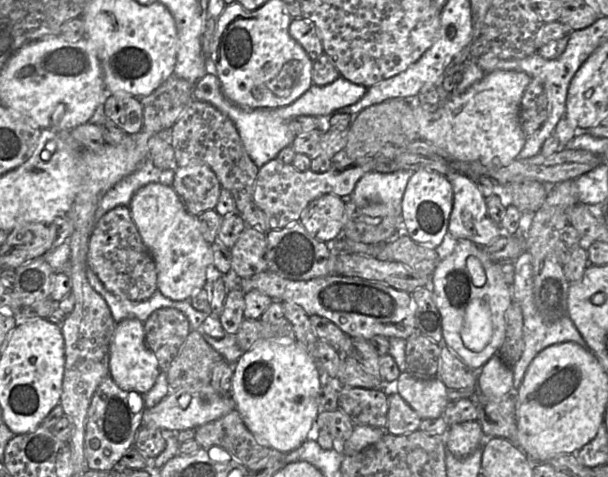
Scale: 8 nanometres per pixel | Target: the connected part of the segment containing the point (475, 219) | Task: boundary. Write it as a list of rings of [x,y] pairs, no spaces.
[[[455,171],[445,177],[453,187],[454,202],[448,232],[455,240],[468,239],[478,246],[486,246],[504,234],[500,224],[495,223],[488,215],[486,198],[472,178]]]

